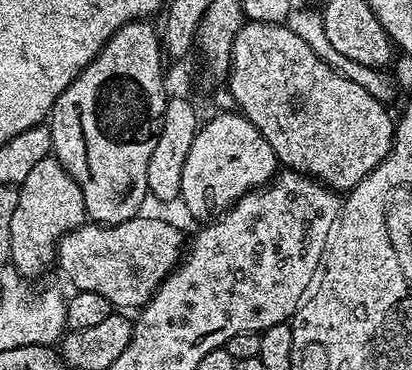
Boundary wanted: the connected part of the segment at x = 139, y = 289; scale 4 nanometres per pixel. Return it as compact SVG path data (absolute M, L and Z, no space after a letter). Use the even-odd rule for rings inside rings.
M138 214L127 222L122 224L99 224L96 222L86 222L81 225L80 228L77 228L73 232L69 232L61 239L57 244L57 258L56 263L61 264L61 268L65 271L65 276L70 280L74 285L72 286L78 292L94 292L95 294L103 294L103 298L107 298L107 302L113 305L114 309L117 310L129 310L125 308L133 308L132 310L139 310L141 307L148 302L151 297L155 294L155 290L159 287L166 278L173 273L173 269L181 263L181 257L183 255L183 249L186 247L187 240L186 237L181 237L181 232L173 224L168 224L165 220L160 220L157 216L145 216L146 214Z

